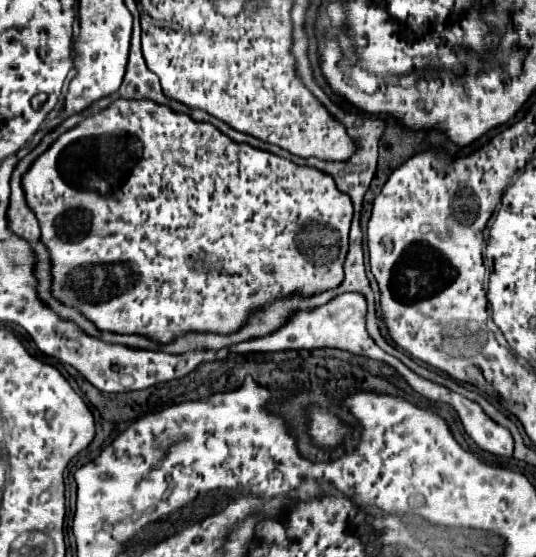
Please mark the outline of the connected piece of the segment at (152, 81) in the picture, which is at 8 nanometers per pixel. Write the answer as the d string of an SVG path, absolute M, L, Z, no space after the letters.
M132 34L132 46L130 46L130 60L128 60L128 68L126 68L126 78L122 80L122 86L106 96L106 98L100 98L98 102L90 104L84 112L80 112L80 118L84 118L88 112L100 112L102 108L106 108L108 104L112 104L116 98L134 98L134 100L140 100L140 98L148 98L148 100L154 100L154 102L160 102L160 104L172 104L170 108L174 112L184 112L184 114L190 114L192 108L188 108L186 104L178 102L178 100L170 100L162 94L162 88L160 88L160 82L158 78L146 68L146 62L144 62L144 56L142 56L142 50L140 50L140 36L138 34Z

